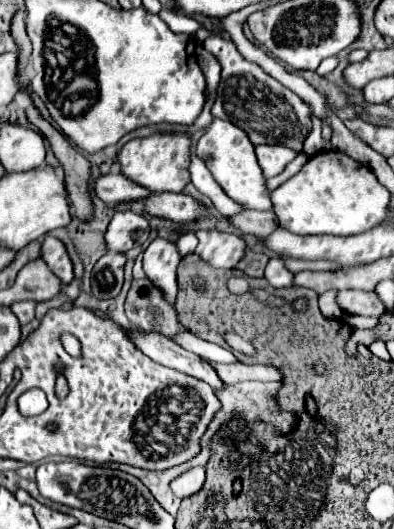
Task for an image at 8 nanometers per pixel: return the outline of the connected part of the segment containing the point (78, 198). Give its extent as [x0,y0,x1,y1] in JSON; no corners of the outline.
[27,102,91,220]

